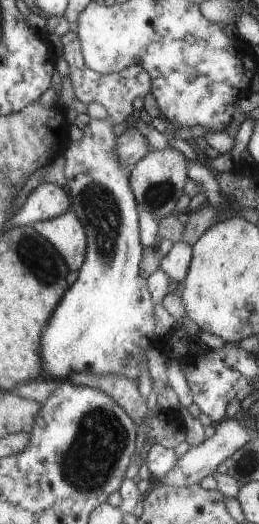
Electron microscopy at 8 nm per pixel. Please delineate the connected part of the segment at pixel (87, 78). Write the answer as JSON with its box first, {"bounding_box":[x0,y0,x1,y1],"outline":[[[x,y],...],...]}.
{"bounding_box":[61,31,152,123],"outline":[[[68,31],[61,37],[64,49],[64,58],[70,65],[70,76],[76,97],[84,103],[100,103],[108,111],[112,118],[112,123],[124,123],[134,115],[134,99],[141,97],[144,99],[152,87],[152,76],[150,72],[141,65],[134,64],[126,69],[111,74],[101,74],[88,67],[83,54],[81,37],[74,31]]]}

